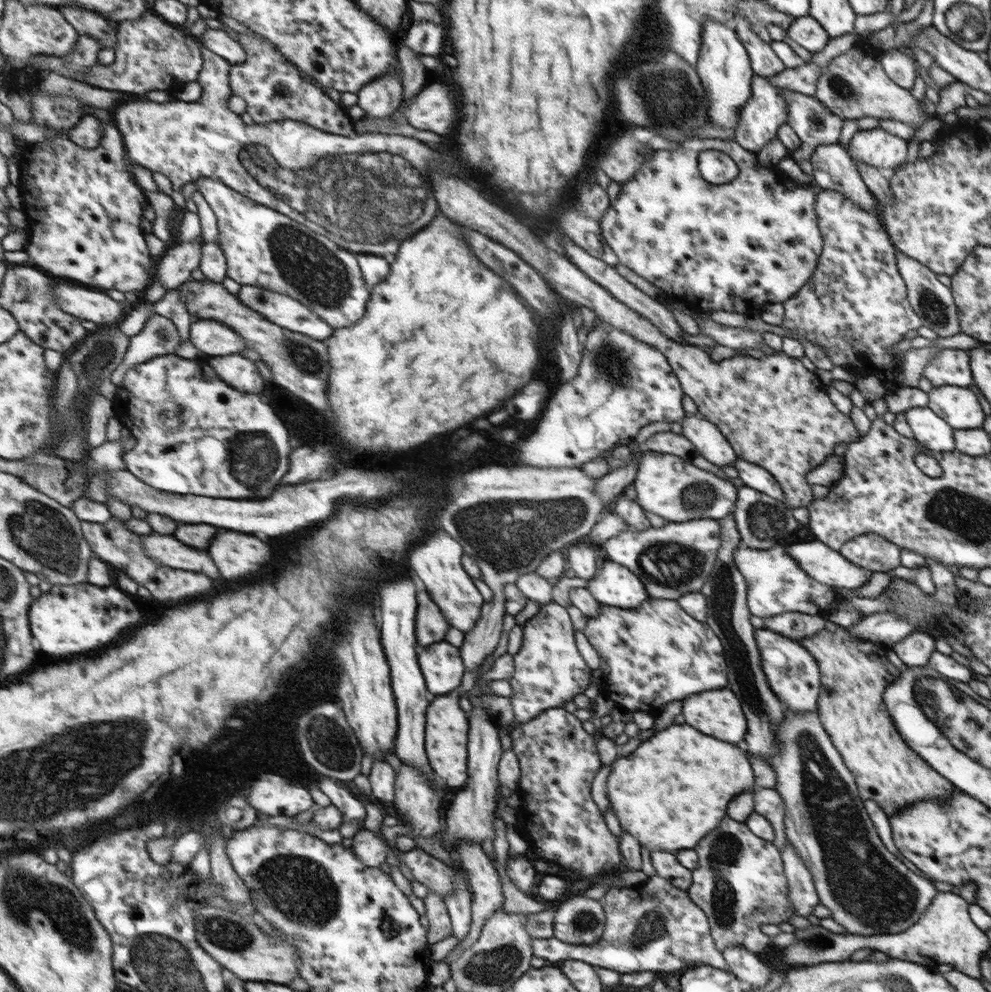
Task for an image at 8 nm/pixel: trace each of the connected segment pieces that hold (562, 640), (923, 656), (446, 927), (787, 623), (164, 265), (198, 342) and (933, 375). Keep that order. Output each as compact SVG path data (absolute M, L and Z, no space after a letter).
M554 601L542 605L542 608L523 625L524 632L519 651L513 656L514 676L508 680L513 694L510 697L512 709L514 709L514 725L530 721L549 708L564 706L564 702L574 700L576 694L582 694L590 685L592 672L586 666L584 658L576 650L574 644L574 628L570 624L566 607L556 604Z
M912 633L904 641L896 642L892 649L904 664L922 667L936 651L936 640L928 633Z
M429 890L423 900L423 911L429 920L429 941L432 945L452 935L452 923L442 895Z
M784 612L782 614L772 616L772 618L767 622L767 627L775 634L780 634L780 636L784 636L792 641L799 641L804 639L806 636L815 636L820 630L825 630L828 620L826 620L826 617L821 615L804 614L801 612Z
M202 234L196 241L171 246L159 264L156 281L162 282L169 290L180 290L192 280L194 270L201 268L206 243Z
M199 318L192 325L191 341L204 354L215 357L240 354L248 348L244 335L216 319Z
M938 348L926 364L922 376L934 387L954 385L968 387L974 380L970 368L969 351L952 348Z

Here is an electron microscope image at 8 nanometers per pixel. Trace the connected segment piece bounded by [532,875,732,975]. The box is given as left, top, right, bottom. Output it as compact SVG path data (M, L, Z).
M658 875L650 876L644 884L640 884L638 886L638 890L634 890L634 894L636 896L632 896L632 890L630 887L612 887L606 894L598 901L602 903L602 908L604 909L604 915L606 915L606 922L604 922L603 934L600 939L596 942L584 945L584 944L570 944L566 941L561 941L559 938L533 938L533 948L534 955L538 958L543 958L545 961L549 961L550 963L560 963L561 961L567 960L580 960L585 964L591 965L596 968L606 968L608 970L614 970L614 972L618 972L619 974L632 974L637 972L663 972L668 974L682 974L684 971L688 969L692 969L693 967L700 966L713 966L713 968L726 969L727 972L732 974L731 970L729 970L729 965L726 963L725 957L718 952L718 948L716 948L716 943L714 943L712 929L708 928L708 917L705 915L705 912L697 905L697 903L689 896L687 891L684 891L678 888L676 885L670 884L669 880L665 878L659 877Z

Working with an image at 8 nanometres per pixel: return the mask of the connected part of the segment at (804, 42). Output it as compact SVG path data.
M810 16L795 18L786 32L793 41L812 54L821 52L830 42L826 30Z

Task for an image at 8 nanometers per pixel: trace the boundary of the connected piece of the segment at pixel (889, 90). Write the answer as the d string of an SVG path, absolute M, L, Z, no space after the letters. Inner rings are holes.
M852 46L846 53L826 65L817 81L814 97L844 121L873 116L910 123L920 128L926 118L922 118L920 114L920 101L909 91L896 85L886 74L882 69L881 58Z

